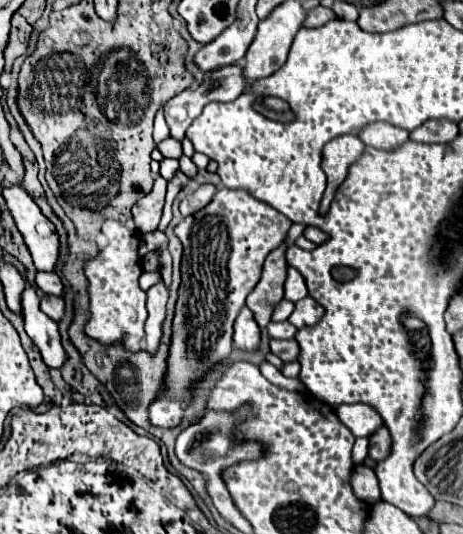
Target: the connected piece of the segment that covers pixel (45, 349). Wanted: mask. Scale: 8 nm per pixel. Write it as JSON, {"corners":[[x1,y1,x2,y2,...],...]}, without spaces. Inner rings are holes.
{"corners":[[25,287,23,291,23,321,25,321,25,333,33,339,33,343,39,347,41,357,49,369,59,369,67,355,61,347,61,337,57,331,57,323,47,317,39,309,39,297,35,287]]}

